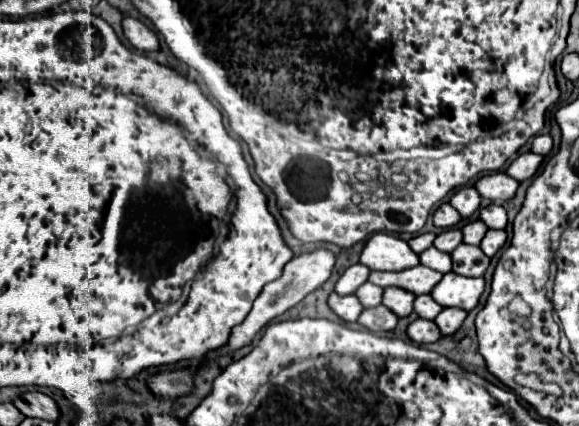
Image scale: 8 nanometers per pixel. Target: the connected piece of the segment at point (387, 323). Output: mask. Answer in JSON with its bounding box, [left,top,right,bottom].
[357,304,397,332]

